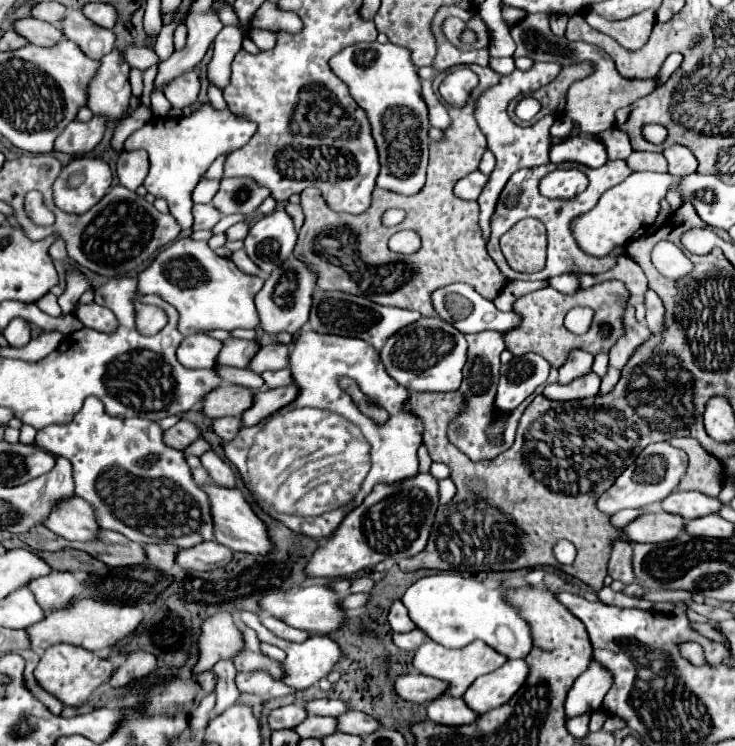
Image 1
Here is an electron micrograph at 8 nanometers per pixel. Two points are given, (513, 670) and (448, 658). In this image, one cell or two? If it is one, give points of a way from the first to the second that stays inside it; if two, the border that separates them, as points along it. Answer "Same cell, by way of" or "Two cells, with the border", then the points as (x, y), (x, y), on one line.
Two cells, with the border (463, 698), (466, 689), (478, 677), (503, 667), (507, 660)

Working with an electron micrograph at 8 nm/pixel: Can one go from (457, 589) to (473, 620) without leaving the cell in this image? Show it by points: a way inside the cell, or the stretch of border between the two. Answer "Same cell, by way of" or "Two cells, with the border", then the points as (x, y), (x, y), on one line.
Same cell, by way of (458, 604)

